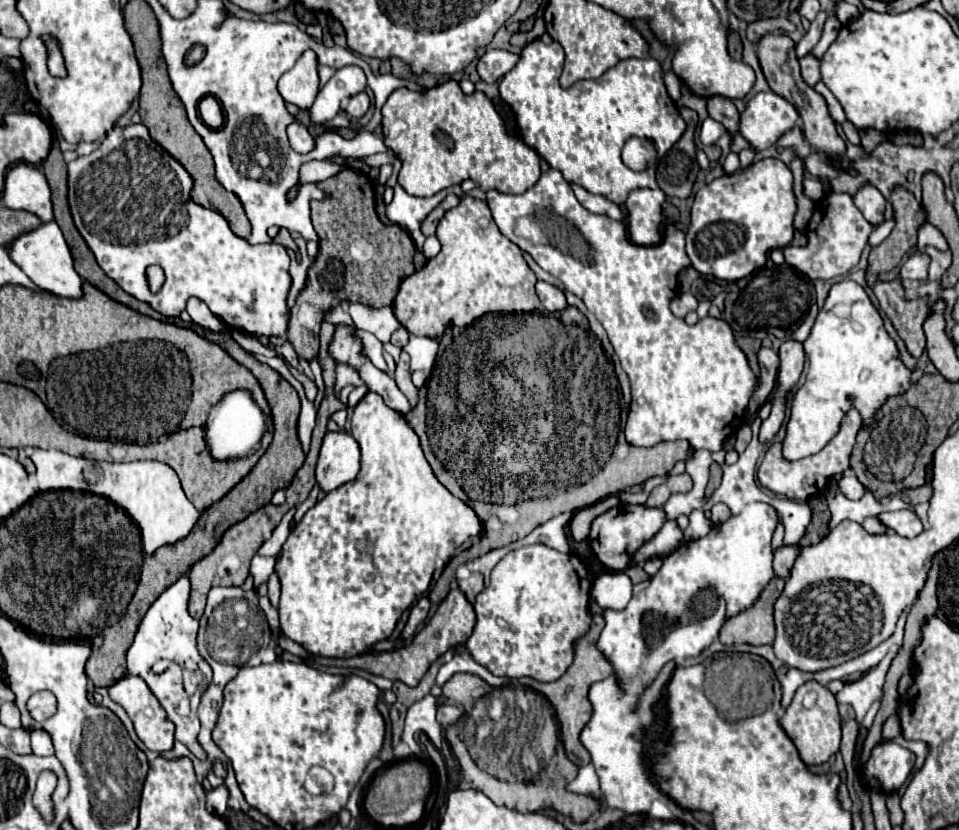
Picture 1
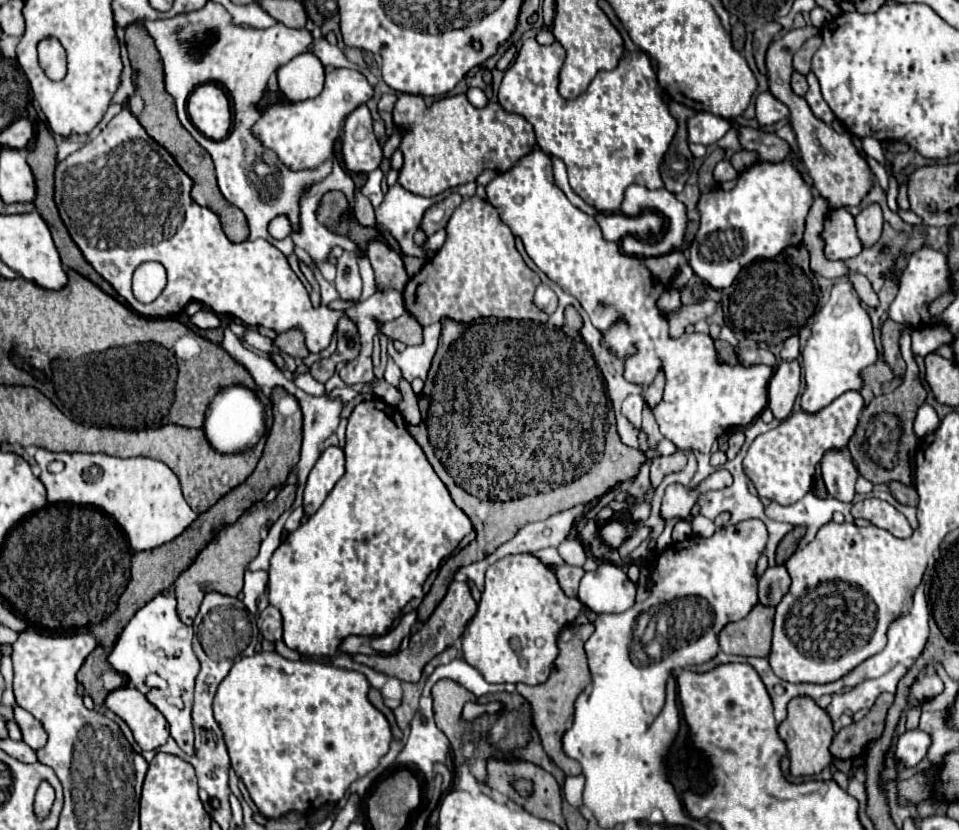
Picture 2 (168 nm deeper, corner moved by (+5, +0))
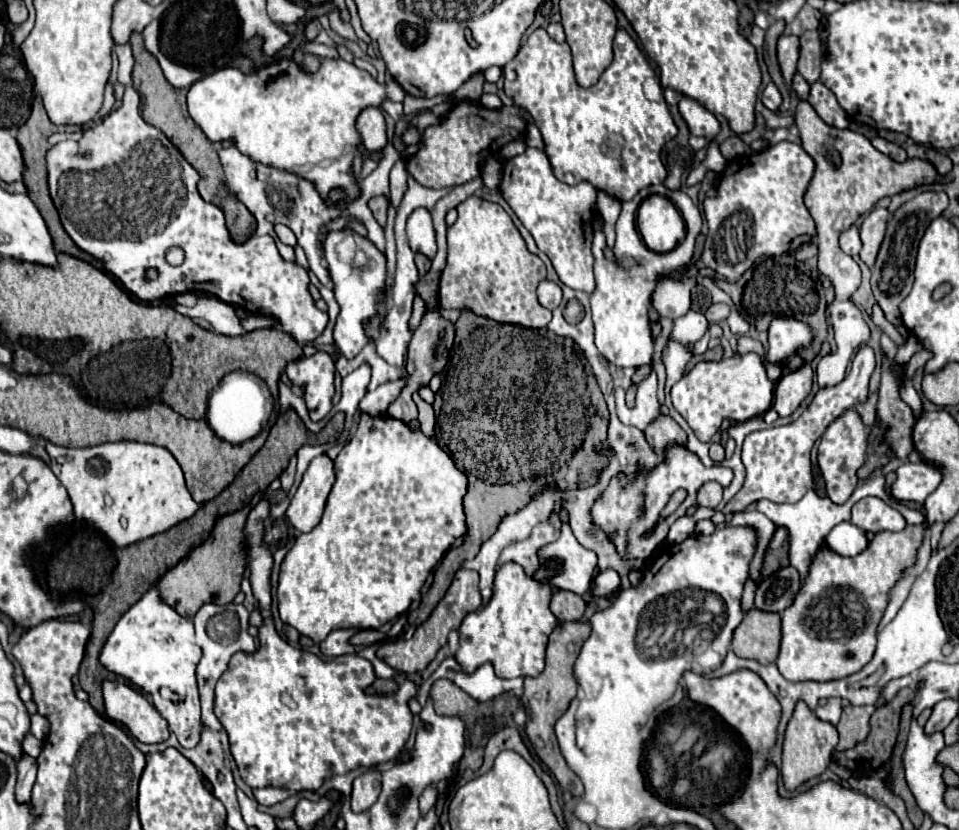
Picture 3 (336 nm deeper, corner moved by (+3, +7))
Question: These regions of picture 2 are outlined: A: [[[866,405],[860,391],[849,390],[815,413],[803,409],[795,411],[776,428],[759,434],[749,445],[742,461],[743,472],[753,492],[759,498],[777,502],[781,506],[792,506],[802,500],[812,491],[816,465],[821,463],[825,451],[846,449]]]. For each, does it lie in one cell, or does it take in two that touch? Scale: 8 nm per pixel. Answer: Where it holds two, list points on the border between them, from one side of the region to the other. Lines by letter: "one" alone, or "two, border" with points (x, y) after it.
A: one

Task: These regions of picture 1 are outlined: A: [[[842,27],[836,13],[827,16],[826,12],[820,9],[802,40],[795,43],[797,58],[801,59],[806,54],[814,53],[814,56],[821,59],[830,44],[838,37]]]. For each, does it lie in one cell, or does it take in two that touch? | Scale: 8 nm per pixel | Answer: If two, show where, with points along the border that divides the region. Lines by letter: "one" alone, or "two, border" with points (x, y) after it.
A: two, border (827, 16), (822, 26), (819, 40), (812, 49), (813, 52)

